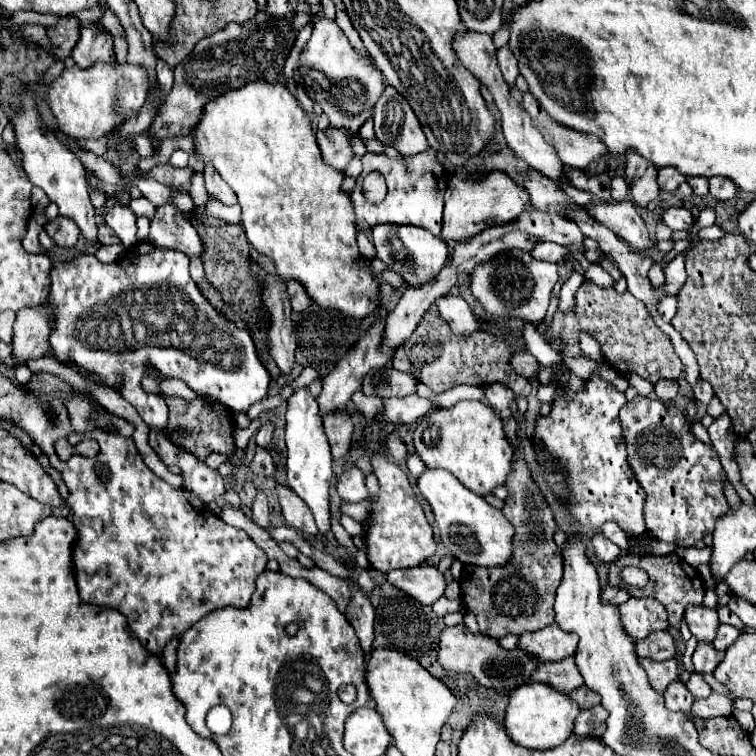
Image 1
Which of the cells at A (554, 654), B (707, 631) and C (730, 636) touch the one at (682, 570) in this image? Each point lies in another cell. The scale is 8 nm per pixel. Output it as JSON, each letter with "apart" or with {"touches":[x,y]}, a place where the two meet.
{"A":"apart","B":{"touches":[686,606]},"C":"apart"}

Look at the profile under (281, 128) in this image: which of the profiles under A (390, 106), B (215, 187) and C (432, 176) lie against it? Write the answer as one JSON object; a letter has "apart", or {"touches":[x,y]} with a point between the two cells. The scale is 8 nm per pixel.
{"A":"apart","B":{"touches":[223,180]},"C":{"touches":[354,212]}}

